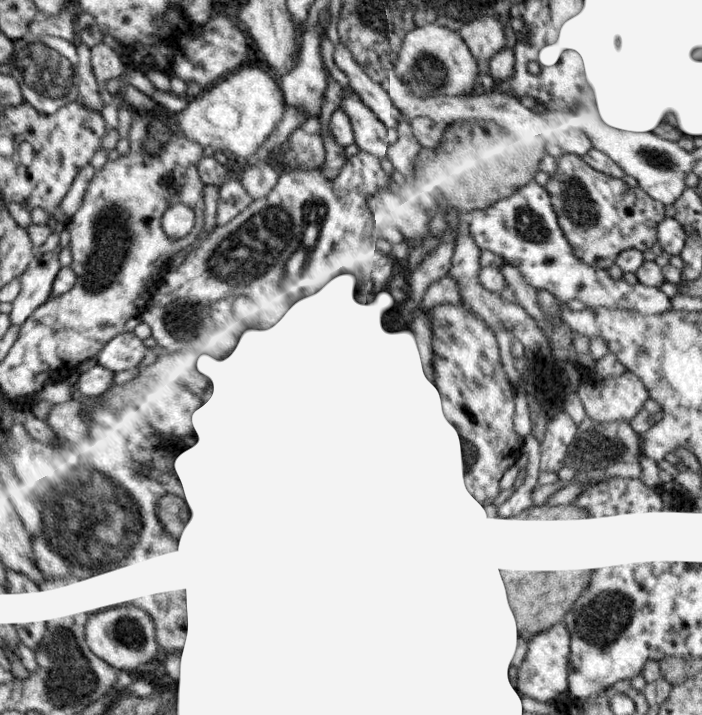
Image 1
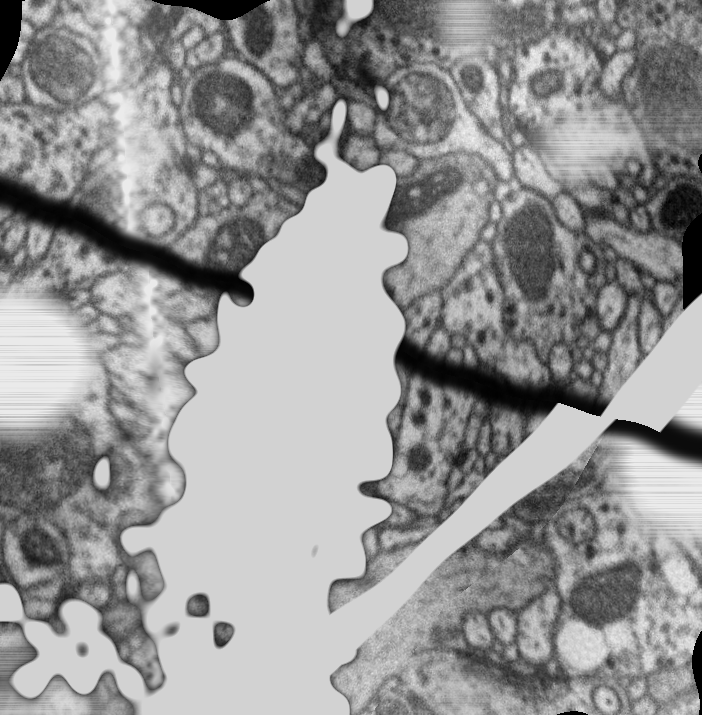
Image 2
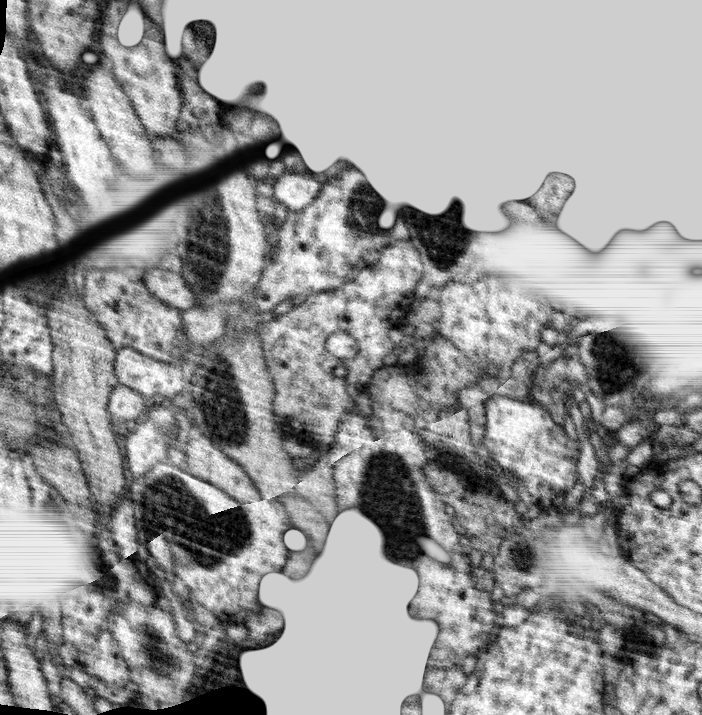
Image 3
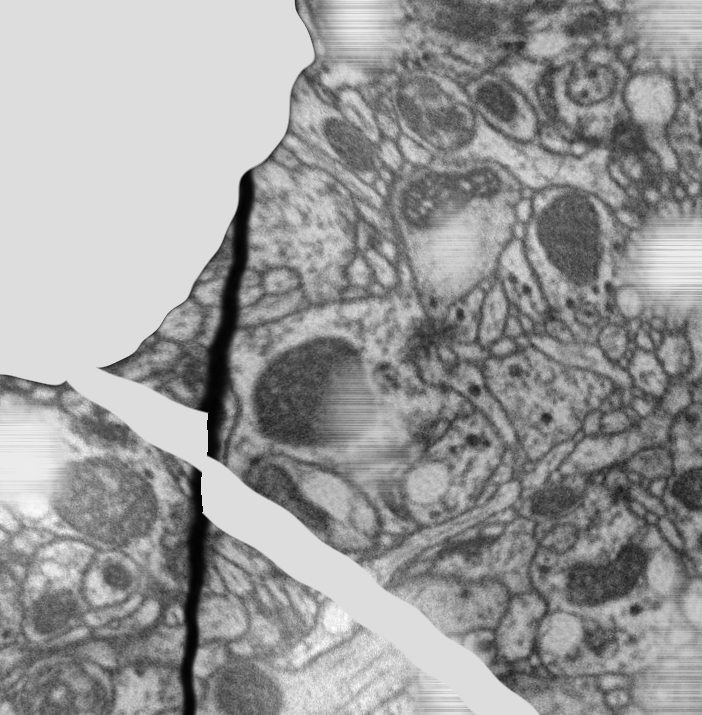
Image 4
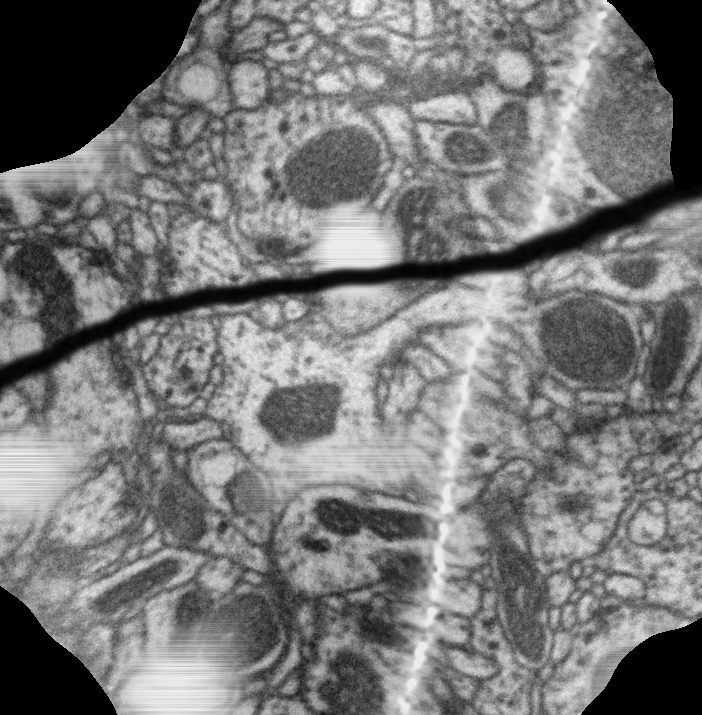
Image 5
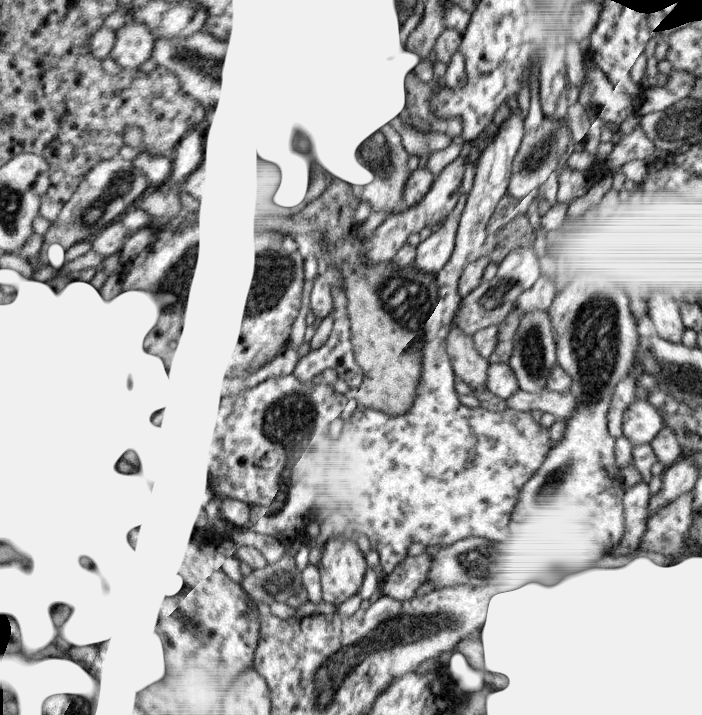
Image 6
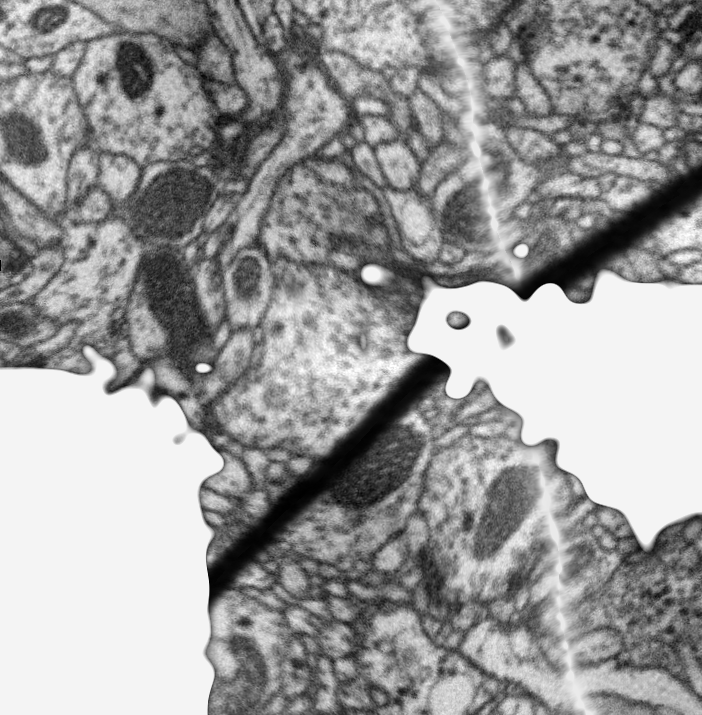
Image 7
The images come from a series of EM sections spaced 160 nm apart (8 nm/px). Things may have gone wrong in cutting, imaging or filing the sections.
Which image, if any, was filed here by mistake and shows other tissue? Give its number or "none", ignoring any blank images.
3

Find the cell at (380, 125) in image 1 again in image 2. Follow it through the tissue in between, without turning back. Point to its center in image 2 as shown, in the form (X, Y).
(360, 157)

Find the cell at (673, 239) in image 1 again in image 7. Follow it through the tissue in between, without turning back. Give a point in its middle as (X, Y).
(515, 655)

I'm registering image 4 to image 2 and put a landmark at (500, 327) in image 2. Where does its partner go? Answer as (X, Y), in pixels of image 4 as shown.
(559, 308)

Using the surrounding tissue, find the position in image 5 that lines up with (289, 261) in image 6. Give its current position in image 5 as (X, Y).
(373, 193)

